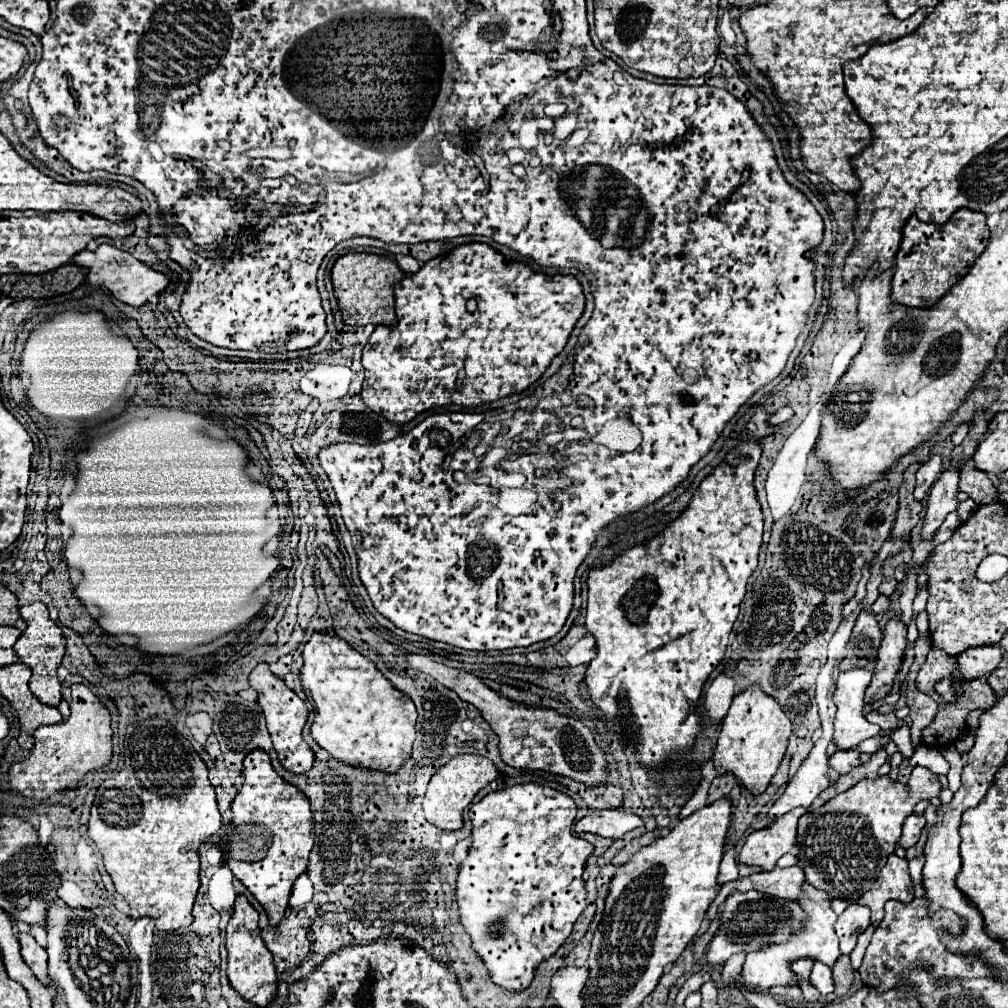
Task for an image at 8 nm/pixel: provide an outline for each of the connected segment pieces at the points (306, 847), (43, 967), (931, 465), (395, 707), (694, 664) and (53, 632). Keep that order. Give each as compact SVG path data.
M253 750L245 756L243 778L243 788L231 804L233 828L223 838L223 856L235 878L265 908L269 924L277 926L287 910L293 882L307 870L313 848L313 814L303 792L273 770L267 752Z
M19 934L19 942L21 942L21 956L25 964L31 968L31 972L37 976L41 984L51 986L51 980L47 974L47 952L29 934Z
M933 454L929 458L927 464L923 464L919 470L917 470L917 486L915 486L915 500L921 502L929 488L933 486L933 482L939 478L939 472L941 472L941 456L939 454Z
M315 632L303 650L303 668L301 668L301 684L307 694L315 702L315 720L311 724L311 738L331 754L331 758L355 766L355 768L371 768L381 770L385 774L393 774L409 760L411 746L415 742L415 720L417 710L409 696L393 688L393 684L377 670L377 666L353 650L345 640L329 634Z
M759 440L741 442L731 448L723 458L729 462L721 462L701 480L681 516L659 532L657 538L617 554L613 562L603 568L593 568L587 576L589 602L585 628L597 640L597 656L587 668L585 684L593 704L605 714L609 732L615 732L621 742L635 746L641 764L649 768L651 776L661 772L665 756L677 754L695 742L701 730L695 708L703 684L723 660L747 580L757 568L763 514L755 496L753 476L759 458Z
M31 602L21 606L21 616L27 622L27 630L19 636L15 642L15 652L31 670L33 676L29 680L31 692L47 706L59 706L61 702L61 682L57 678L57 668L61 666L63 654L65 654L65 636L63 630L49 618L49 610L43 602Z

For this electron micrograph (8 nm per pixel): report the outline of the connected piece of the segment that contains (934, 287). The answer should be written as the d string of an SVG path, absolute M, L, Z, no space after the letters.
M965 208L957 210L947 224L925 224L911 216L903 228L903 240L895 260L891 300L915 308L933 308L969 272L985 250L989 238L985 220L985 214Z

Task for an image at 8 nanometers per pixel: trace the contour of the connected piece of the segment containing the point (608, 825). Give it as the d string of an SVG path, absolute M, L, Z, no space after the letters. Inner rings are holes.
M595 810L575 824L575 832L591 832L607 838L621 838L625 832L643 826L637 814L625 810Z

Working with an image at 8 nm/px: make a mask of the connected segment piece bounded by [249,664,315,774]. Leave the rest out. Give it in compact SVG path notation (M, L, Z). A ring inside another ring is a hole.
M259 664L251 676L249 676L249 682L251 686L259 692L259 706L263 708L263 716L265 716L265 722L267 722L267 730L271 734L271 740L273 740L273 746L277 750L277 758L279 762L283 764L285 770L293 772L293 774L305 774L311 770L313 762L315 762L315 754L313 750L307 746L307 742L303 742L301 738L301 730L307 722L307 706L305 702L285 686L285 682L281 678L277 678L267 664Z

